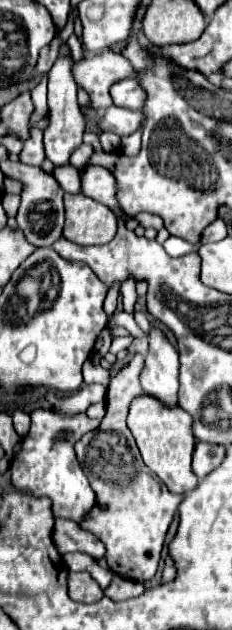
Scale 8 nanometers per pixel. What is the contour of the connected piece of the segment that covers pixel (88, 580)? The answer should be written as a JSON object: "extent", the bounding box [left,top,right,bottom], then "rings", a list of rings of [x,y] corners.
{"extent":[69,571,103,603],"rings":[[[85,571],[69,573],[69,595],[81,603],[95,603],[103,597],[101,587]]]}

